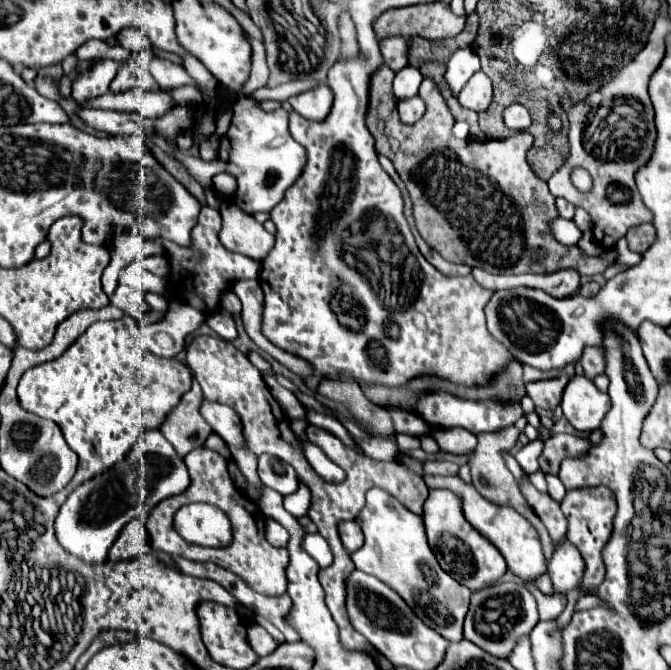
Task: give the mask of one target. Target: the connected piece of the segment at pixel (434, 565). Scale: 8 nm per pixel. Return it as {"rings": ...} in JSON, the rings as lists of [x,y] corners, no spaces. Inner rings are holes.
{"rings":[[[370,489],[366,493],[366,505],[356,521],[366,537],[364,545],[352,553],[356,569],[388,583],[388,587],[392,587],[408,603],[408,607],[412,607],[412,611],[444,639],[460,641],[462,621],[468,611],[472,591],[442,571],[428,547],[422,517],[408,511],[384,489]]]}

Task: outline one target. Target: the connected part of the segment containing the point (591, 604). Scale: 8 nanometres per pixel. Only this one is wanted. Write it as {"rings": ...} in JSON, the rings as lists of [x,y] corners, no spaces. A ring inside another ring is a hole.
{"rings":[[[585,595],[577,600],[574,607],[574,612],[588,610],[600,605],[607,607],[606,603],[598,599],[596,595]]]}

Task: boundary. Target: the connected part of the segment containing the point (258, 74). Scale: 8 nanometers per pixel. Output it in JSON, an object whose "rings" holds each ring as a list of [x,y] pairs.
{"rings":[[[246,33],[246,37],[252,45],[252,71],[250,71],[248,81],[244,83],[244,91],[254,91],[254,89],[266,85],[270,71],[268,71],[268,65],[266,65],[266,49],[264,49],[262,41],[248,35],[248,33]]]}

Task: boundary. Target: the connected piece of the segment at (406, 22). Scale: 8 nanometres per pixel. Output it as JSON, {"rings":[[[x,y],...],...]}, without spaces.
{"rings":[[[434,1],[428,5],[412,5],[404,9],[390,9],[384,17],[380,17],[374,25],[378,39],[402,35],[402,37],[414,37],[414,35],[436,41],[455,37],[460,31],[446,31],[446,29],[462,29],[466,23],[466,17],[456,17],[448,3]]]}

